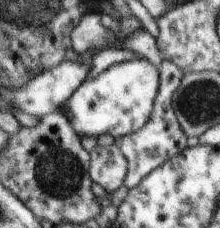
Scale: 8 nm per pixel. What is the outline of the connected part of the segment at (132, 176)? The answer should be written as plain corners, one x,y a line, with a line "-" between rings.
163,59
159,69
159,89
153,102
153,109
149,117
149,121
143,125
139,131
116,137
114,144
121,149
121,153
125,155
128,163
128,172
124,179
124,185
129,190
137,187
151,171
161,167
163,163
169,161
171,157
183,153
187,149
187,141
189,137
183,133
177,117
175,117
174,109
171,105
173,92
181,83
181,77
185,75
181,67
177,67
173,61

